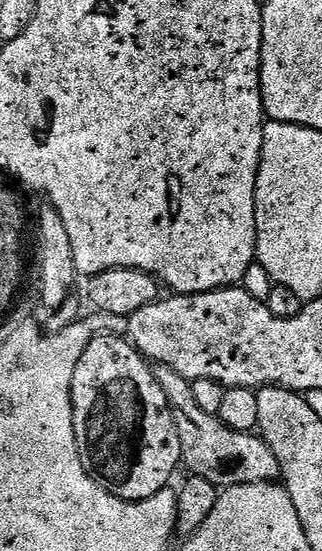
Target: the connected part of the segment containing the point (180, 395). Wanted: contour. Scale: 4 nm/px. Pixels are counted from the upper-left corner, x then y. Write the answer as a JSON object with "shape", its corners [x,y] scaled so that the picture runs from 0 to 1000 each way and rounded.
{"shape":[[[481,662],[475,670],[500,710],[525,731],[550,768],[550,789],[562,797],[562,844],[596,866],[649,869],[671,884],[720,880],[826,880],[870,871],[873,860],[860,826],[817,802],[814,793],[789,784],[739,786],[711,777],[677,757],[649,753],[612,739],[593,693],[519,662]]]}

